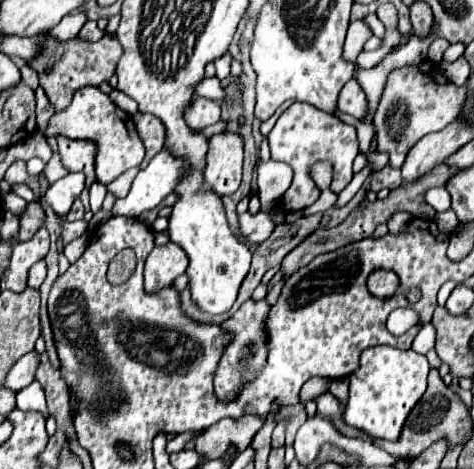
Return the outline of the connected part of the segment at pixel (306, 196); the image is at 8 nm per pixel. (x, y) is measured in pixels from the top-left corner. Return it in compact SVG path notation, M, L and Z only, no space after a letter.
M293 103L275 123L273 131L267 135L271 159L283 161L293 169L293 183L281 197L281 207L285 211L299 211L313 205L319 199L319 187L311 177L311 167L319 161L329 161L333 165L333 181L331 191L339 193L353 177L353 159L359 153L359 142L356 128L343 121L337 121L333 115L325 115L325 111L317 111L317 107L309 103Z

